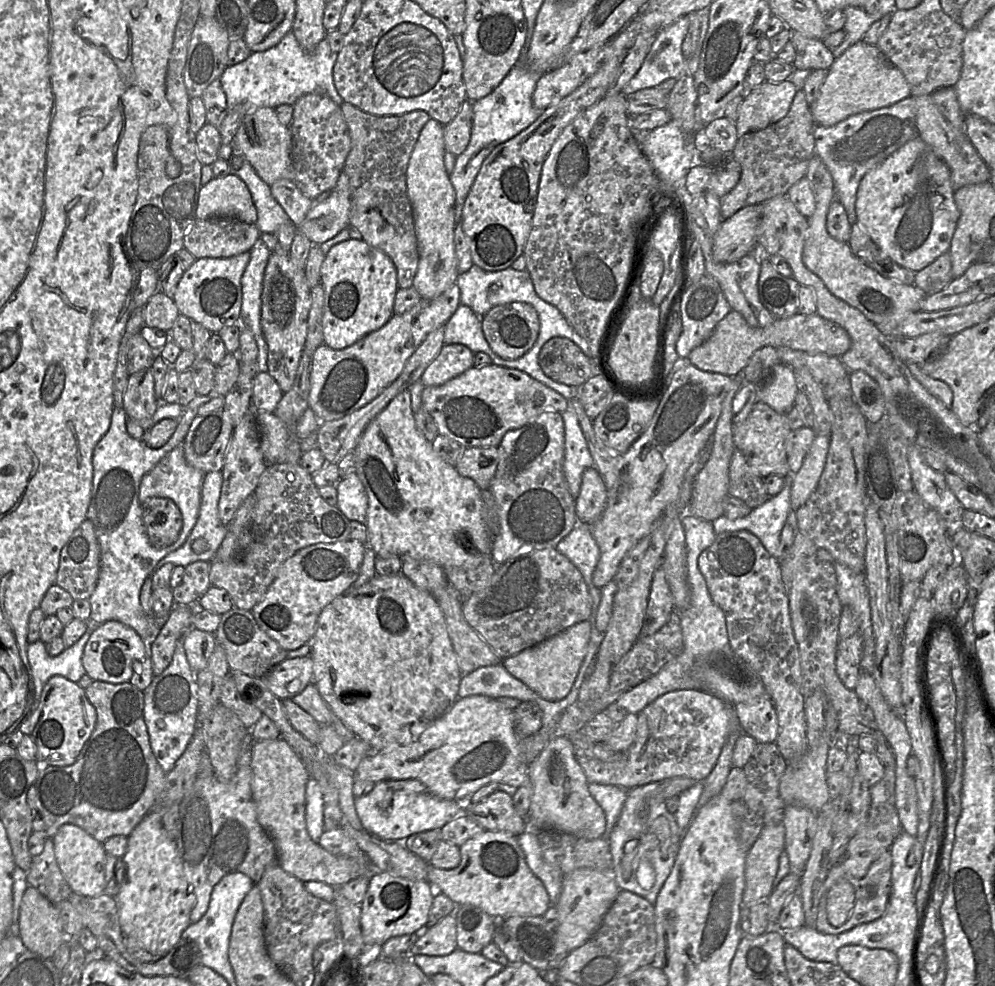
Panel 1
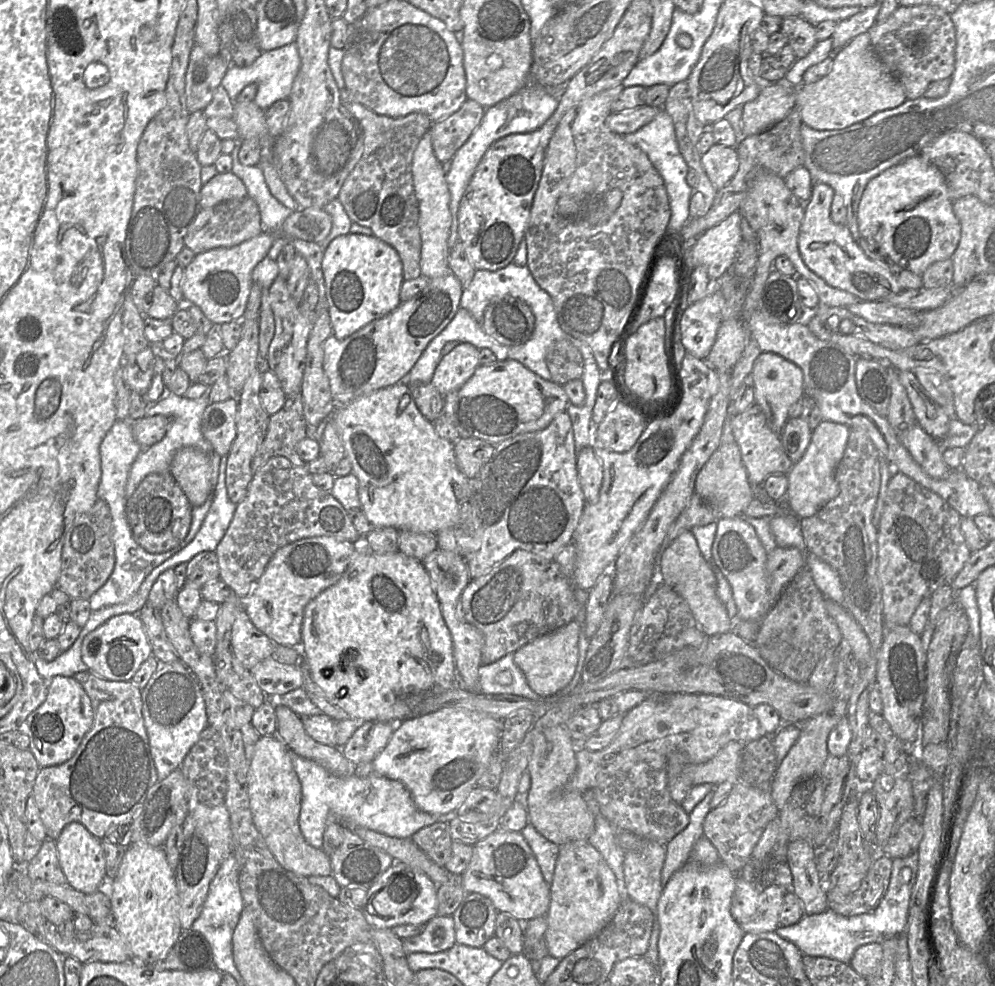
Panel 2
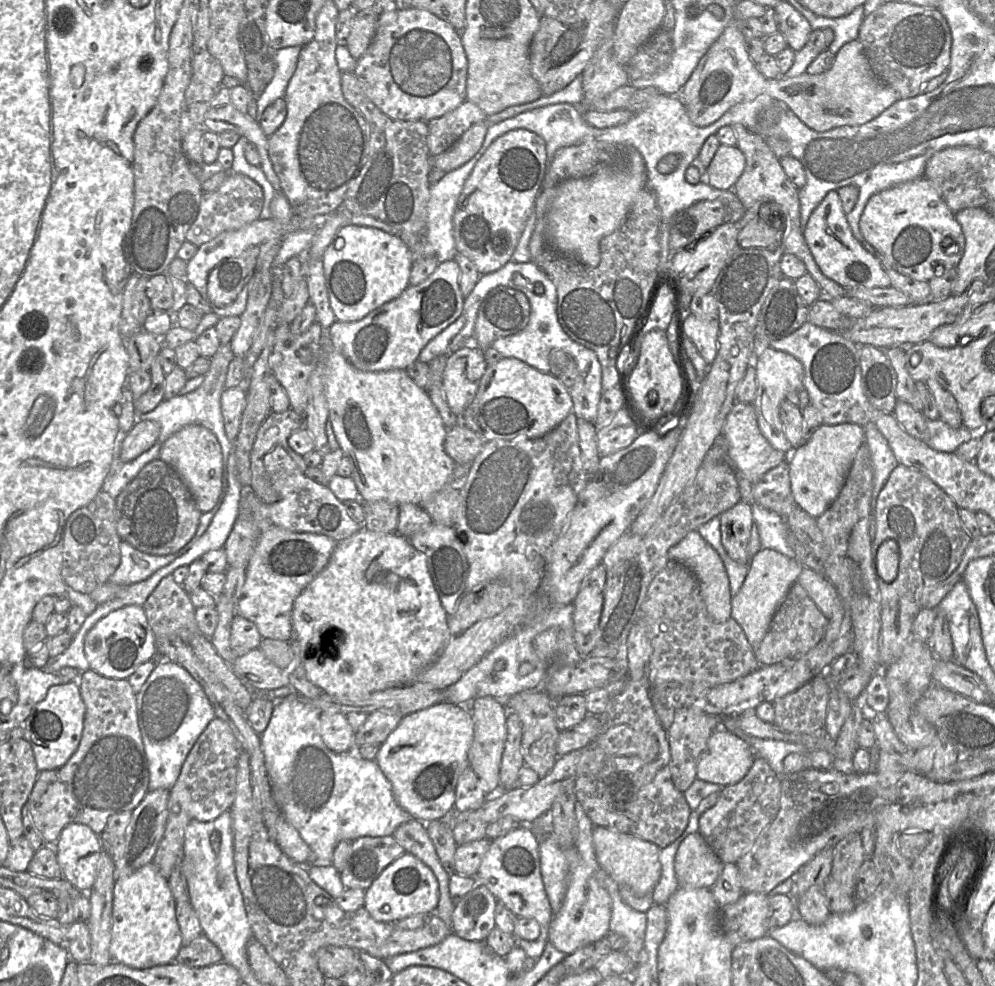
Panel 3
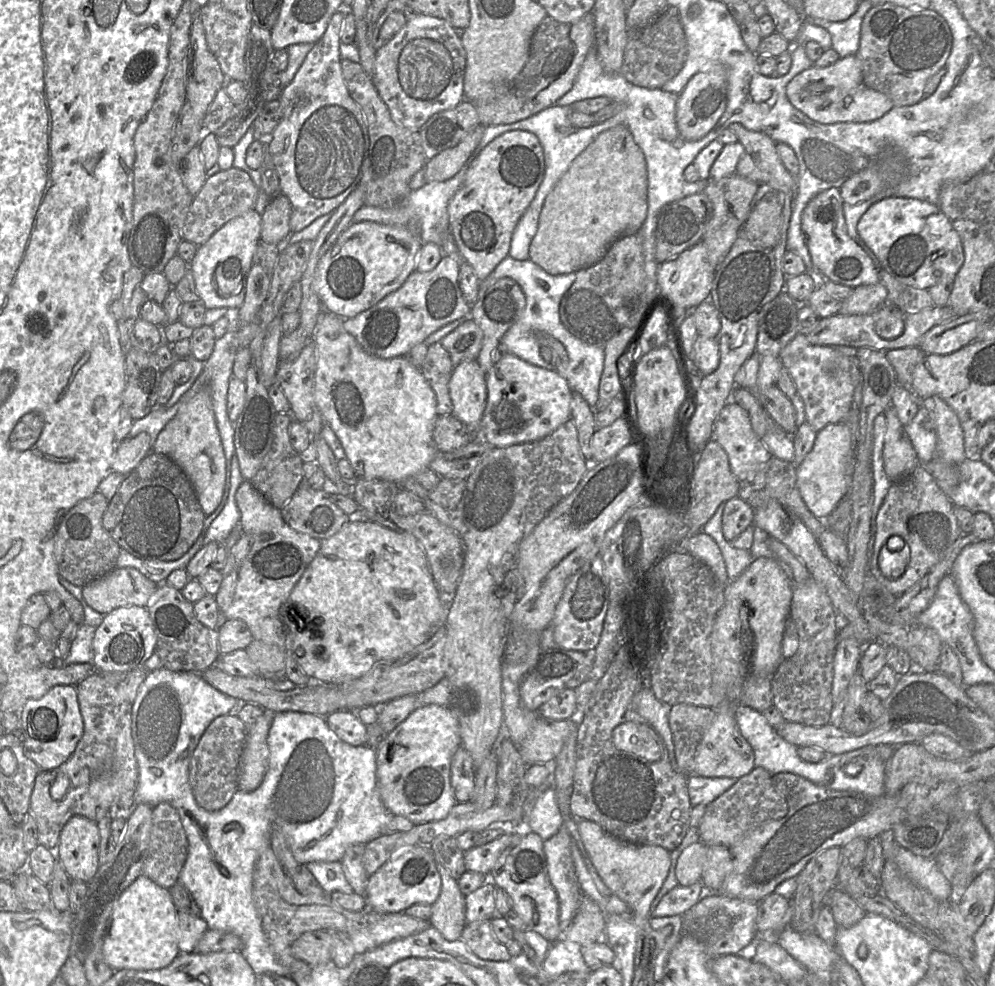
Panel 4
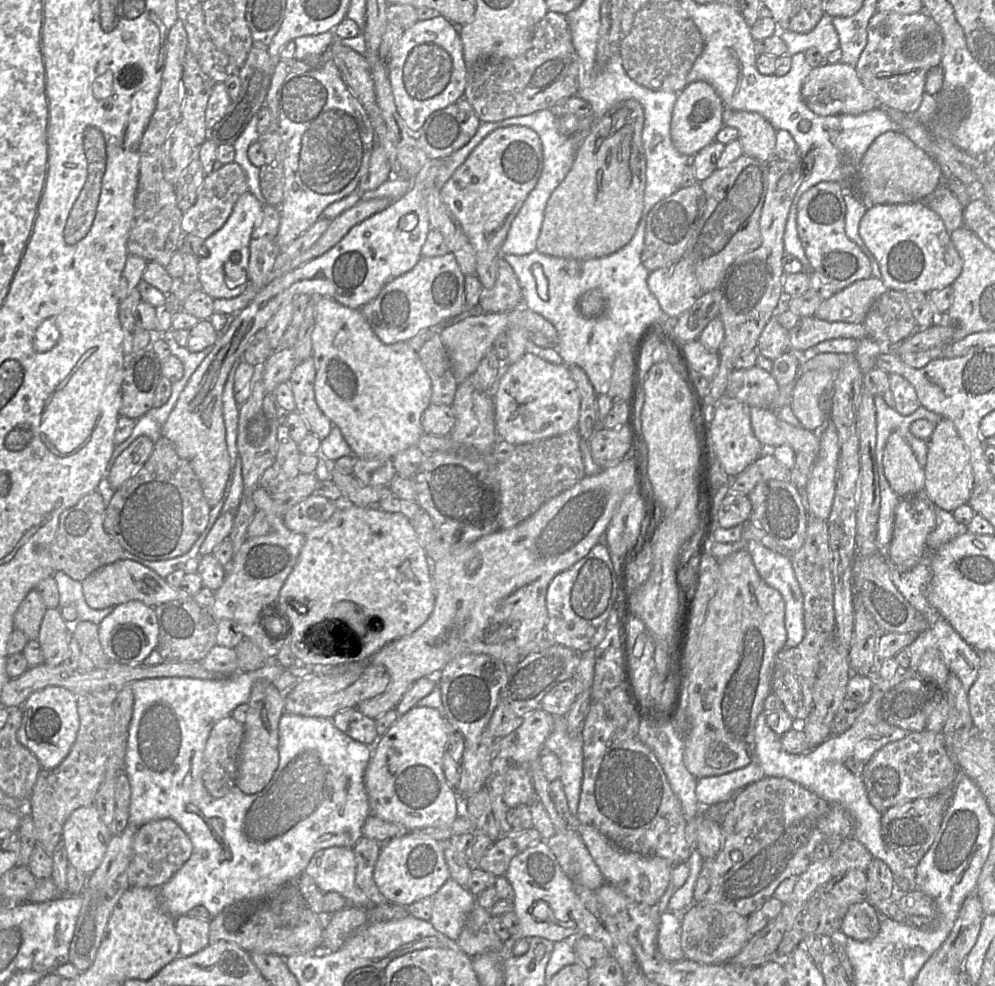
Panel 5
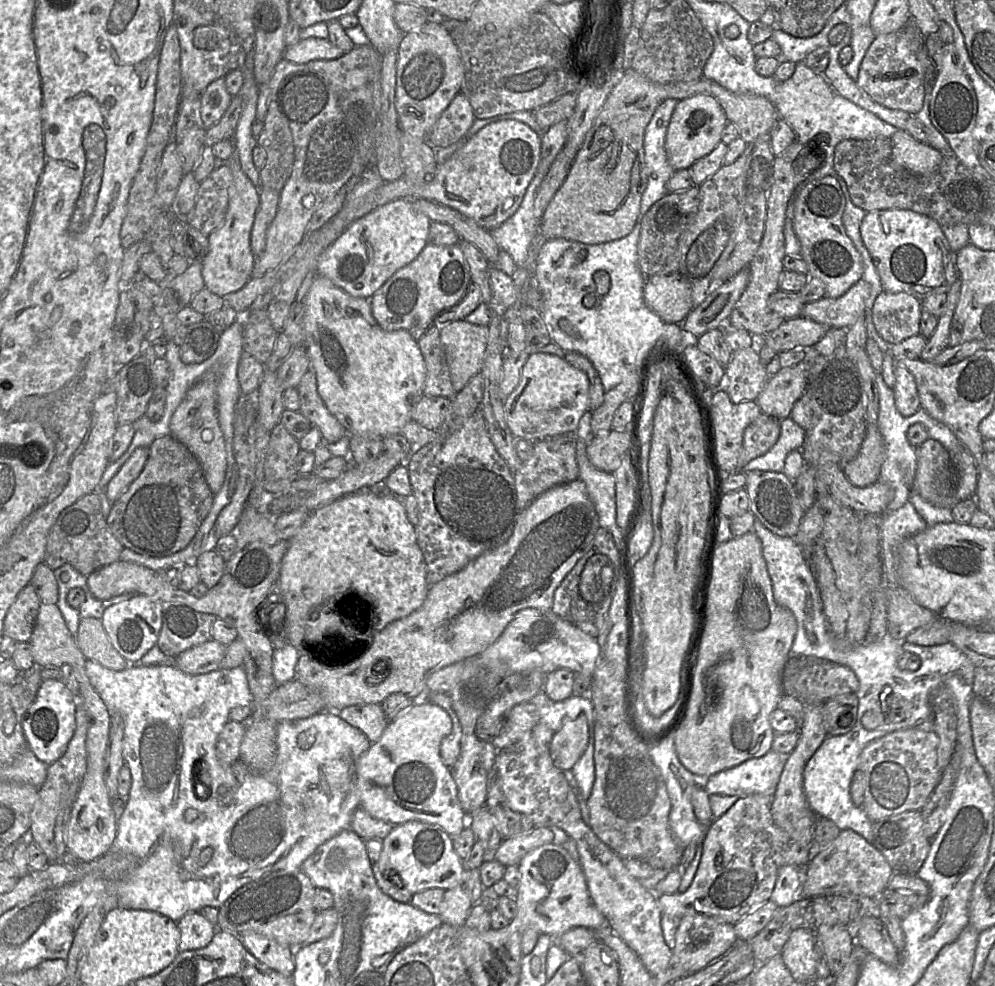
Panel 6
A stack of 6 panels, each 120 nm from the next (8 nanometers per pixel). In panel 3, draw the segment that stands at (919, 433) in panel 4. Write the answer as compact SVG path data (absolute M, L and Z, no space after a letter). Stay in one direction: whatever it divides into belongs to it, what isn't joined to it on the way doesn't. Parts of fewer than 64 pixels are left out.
M926 419L929 439L926 444L933 450L943 453L955 453L960 445L968 442L978 433L969 431L965 427L953 428L939 420Z

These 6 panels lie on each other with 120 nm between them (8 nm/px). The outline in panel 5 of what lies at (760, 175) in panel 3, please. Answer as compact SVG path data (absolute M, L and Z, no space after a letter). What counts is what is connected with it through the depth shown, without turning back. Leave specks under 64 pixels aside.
M724 107L723 124L738 130L743 154L764 162L775 158L776 129L760 114Z

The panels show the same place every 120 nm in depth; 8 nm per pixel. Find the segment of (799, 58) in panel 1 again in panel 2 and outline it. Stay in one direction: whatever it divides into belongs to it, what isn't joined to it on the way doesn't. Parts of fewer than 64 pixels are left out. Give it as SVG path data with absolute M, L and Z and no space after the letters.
M802 16L782 18L781 29L787 37L796 58L805 57L817 44L815 26Z

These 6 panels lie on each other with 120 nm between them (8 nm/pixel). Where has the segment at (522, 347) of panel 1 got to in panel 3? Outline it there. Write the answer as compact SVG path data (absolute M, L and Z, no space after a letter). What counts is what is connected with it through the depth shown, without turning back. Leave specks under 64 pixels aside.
M507 286L492 289L482 301L475 321L477 347L485 351L498 338L524 330L530 318L530 303L519 290Z

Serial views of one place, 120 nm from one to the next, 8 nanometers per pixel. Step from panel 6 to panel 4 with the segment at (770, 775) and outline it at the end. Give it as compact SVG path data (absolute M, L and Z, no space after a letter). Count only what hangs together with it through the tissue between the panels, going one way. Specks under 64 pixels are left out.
M690 774L687 777L687 790L691 806L708 805L727 791L737 779L730 777L702 777Z

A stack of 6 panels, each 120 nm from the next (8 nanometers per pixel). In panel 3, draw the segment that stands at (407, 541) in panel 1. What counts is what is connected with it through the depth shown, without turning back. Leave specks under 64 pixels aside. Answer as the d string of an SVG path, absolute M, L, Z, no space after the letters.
M328 338L328 350L323 353L324 364L324 384L325 395L328 403L329 421L333 427L340 450L344 456L347 456L353 465L352 478L356 484L357 490L362 502L386 501L395 505L403 503L412 503L422 505L434 493L441 490L452 481L455 470L455 462L447 455L444 449L444 441L447 433L447 428L433 404L427 391L417 386L407 374L406 369L392 369L387 371L368 372L362 371L354 367L340 352L330 348Z

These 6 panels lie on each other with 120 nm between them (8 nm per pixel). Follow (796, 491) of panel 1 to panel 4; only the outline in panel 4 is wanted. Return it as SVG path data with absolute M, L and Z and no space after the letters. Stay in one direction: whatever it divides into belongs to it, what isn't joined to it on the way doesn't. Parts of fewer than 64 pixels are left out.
M828 424L817 432L812 450L796 466L799 493L809 510L820 520L825 520L848 493L853 475L853 453L853 436L847 424Z

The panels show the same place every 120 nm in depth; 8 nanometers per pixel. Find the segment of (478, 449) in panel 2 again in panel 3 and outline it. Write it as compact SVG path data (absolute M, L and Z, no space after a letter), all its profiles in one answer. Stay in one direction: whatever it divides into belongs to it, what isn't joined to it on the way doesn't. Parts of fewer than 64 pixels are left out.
M462 423L447 429L444 449L457 465L470 465L482 451L486 441Z

